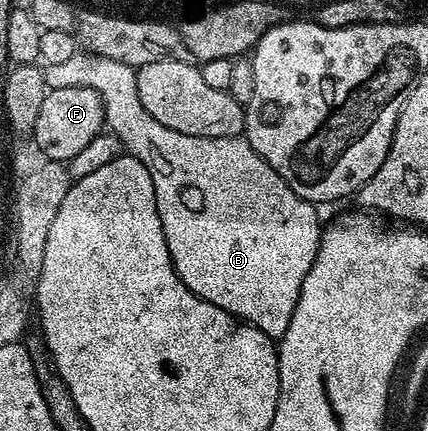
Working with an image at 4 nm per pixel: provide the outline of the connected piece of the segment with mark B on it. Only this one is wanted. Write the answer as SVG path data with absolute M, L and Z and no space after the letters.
M79 51L72 55L64 63L52 63L45 66L46 84L50 89L60 87L88 87L96 91L102 99L102 111L105 124L109 132L113 133L121 143L123 150L129 156L134 157L144 167L150 169L152 183L156 187L156 207L160 211L160 223L164 227L164 239L170 252L170 258L174 264L174 270L178 272L178 278L185 283L189 289L200 299L208 299L208 303L216 303L224 311L228 311L233 317L240 321L245 321L247 325L255 325L260 331L264 331L271 339L281 339L284 331L288 331L288 323L292 319L292 311L296 311L296 299L300 295L300 287L304 283L304 275L312 267L316 259L318 250L318 240L322 238L323 226L318 225L318 213L311 202L306 201L279 175L270 164L259 155L254 148L249 145L242 137L221 137L212 139L211 137L197 137L196 135L184 135L180 131L172 131L172 127L164 127L164 123L156 123L148 111L144 111L144 103L140 103L140 95L136 91L136 69L135 66L125 65L116 59L101 57L89 51Z

